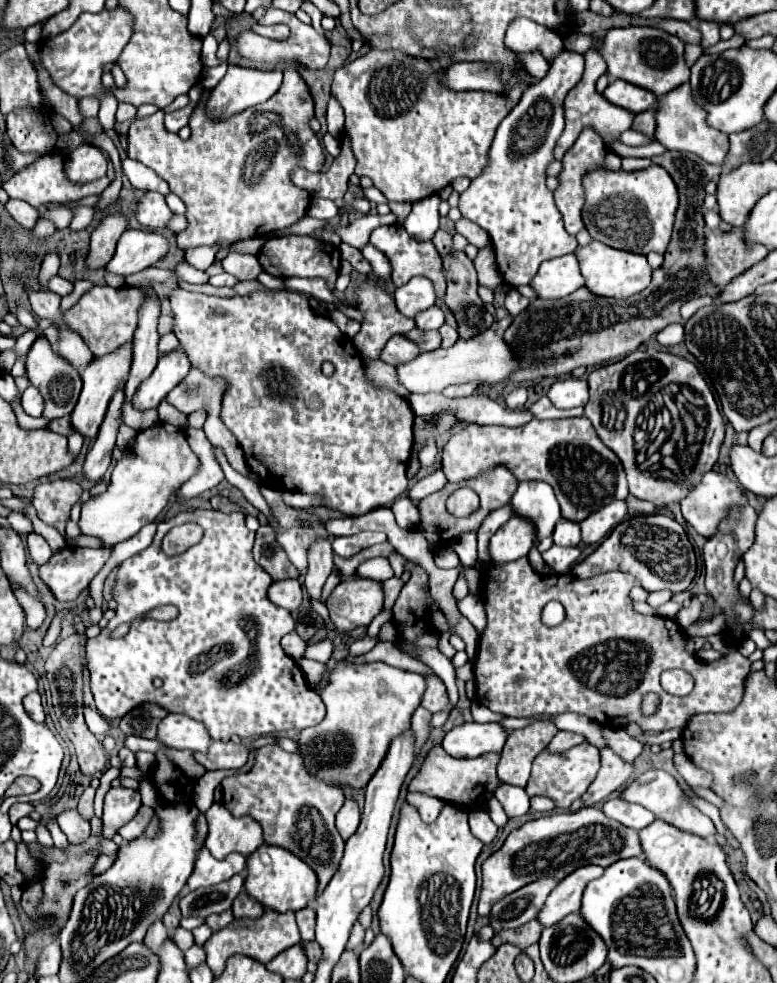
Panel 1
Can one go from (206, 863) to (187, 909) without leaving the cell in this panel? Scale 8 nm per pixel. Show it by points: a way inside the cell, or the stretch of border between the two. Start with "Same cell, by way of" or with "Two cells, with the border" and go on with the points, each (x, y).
Two cells, with the border (186, 891), (209, 888), (223, 881), (228, 881), (235, 875), (244, 875)

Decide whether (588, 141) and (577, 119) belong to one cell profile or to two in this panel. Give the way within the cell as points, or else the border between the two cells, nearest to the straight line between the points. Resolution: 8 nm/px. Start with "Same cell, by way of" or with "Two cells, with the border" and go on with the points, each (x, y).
Two cells, with the border (561, 162), (563, 155), (571, 149), (577, 137), (582, 133), (582, 130), (586, 128), (591, 128), (595, 131), (603, 140), (608, 150)

